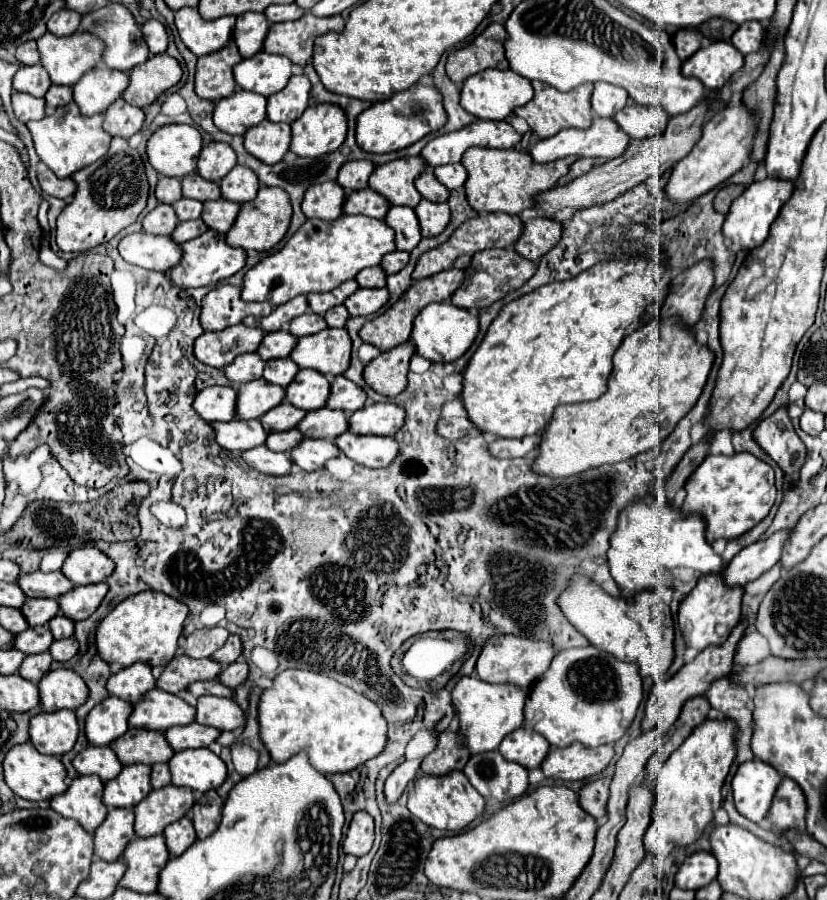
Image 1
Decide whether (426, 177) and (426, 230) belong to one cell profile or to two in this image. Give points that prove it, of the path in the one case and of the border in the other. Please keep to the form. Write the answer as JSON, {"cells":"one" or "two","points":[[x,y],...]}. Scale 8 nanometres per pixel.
{"cells":"two","points":[[422,198],[426,198],[427,200],[436,203],[448,203]]}

